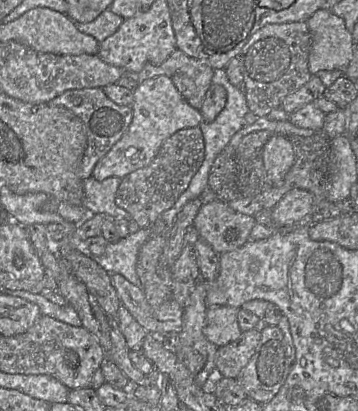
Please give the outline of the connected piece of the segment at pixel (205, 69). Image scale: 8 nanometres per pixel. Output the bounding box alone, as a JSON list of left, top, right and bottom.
[138,48,214,110]

